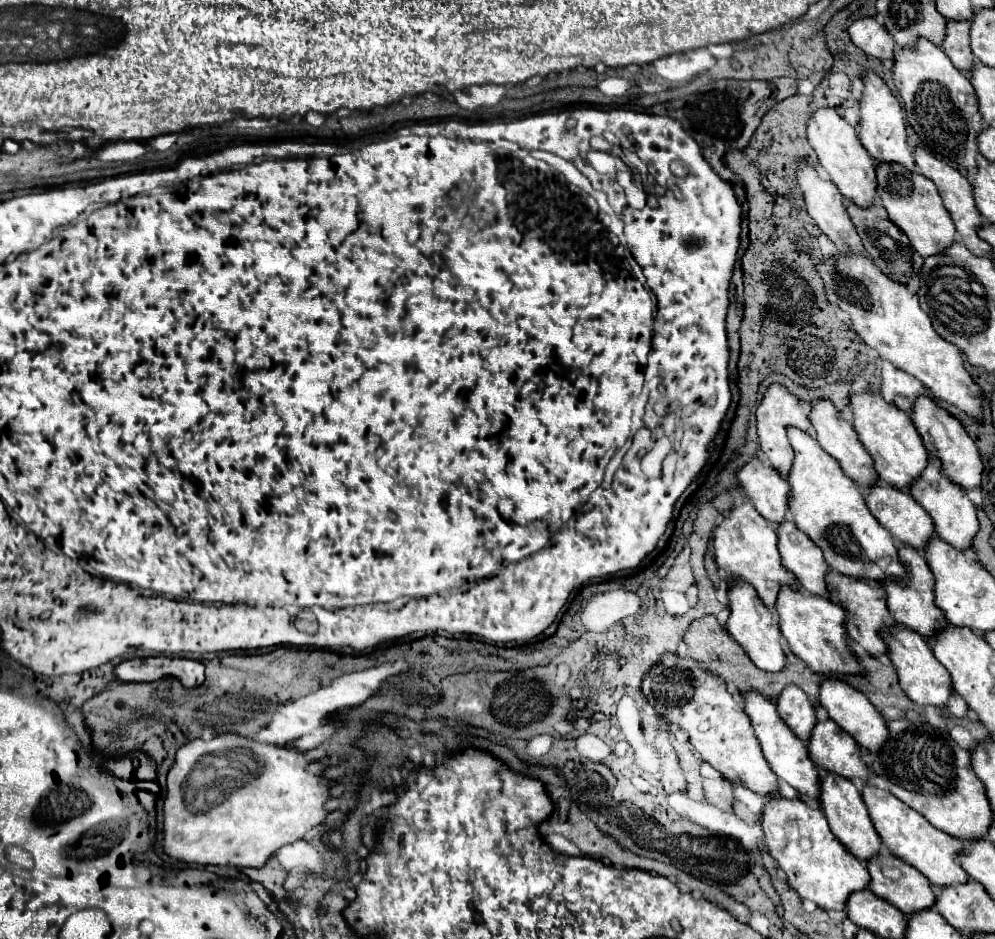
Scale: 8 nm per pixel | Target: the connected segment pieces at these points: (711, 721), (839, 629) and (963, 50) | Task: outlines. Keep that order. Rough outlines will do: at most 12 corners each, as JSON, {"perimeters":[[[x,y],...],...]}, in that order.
{"perimeters":[[[656,666],[642,690],[700,758],[762,796],[778,778],[714,674]],[[782,586],[780,630],[816,674],[864,676],[846,614]],[[948,22],[946,56],[964,74],[974,66],[970,22]]]}

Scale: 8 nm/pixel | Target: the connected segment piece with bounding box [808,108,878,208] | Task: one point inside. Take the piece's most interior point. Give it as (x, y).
(836, 144)

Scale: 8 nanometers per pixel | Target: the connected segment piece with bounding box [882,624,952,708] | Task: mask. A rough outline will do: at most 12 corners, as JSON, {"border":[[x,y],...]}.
{"border":[[920,634],[882,636],[900,688],[918,706],[946,708],[950,674]]}

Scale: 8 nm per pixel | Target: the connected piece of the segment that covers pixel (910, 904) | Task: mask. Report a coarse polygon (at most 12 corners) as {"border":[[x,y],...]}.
{"border":[[894,856],[868,866],[870,890],[904,914],[930,910],[934,888]]}

